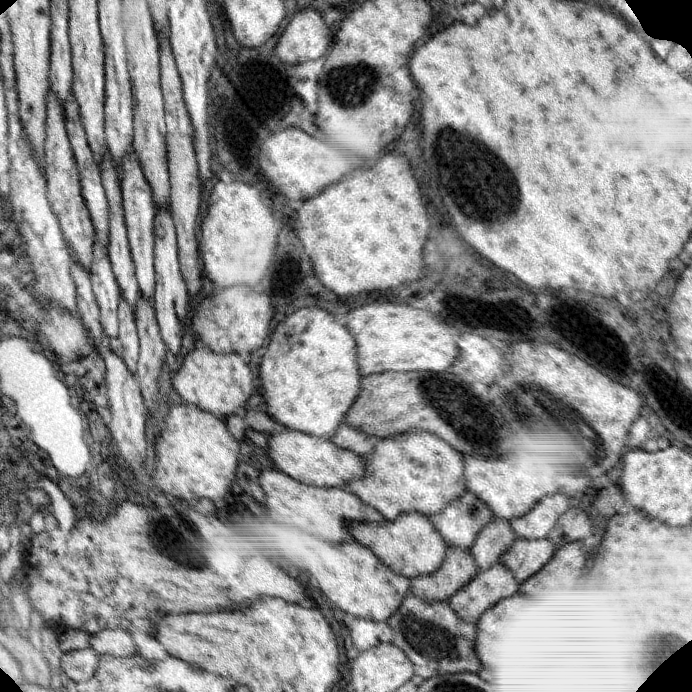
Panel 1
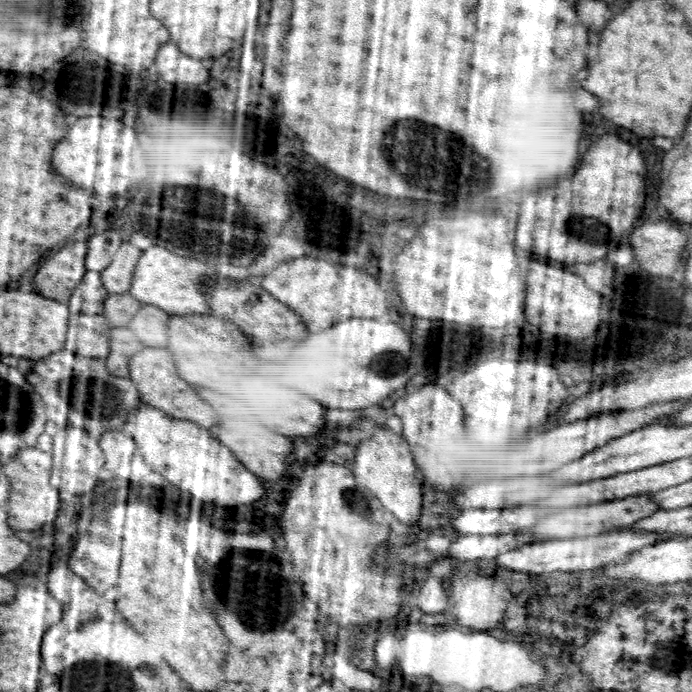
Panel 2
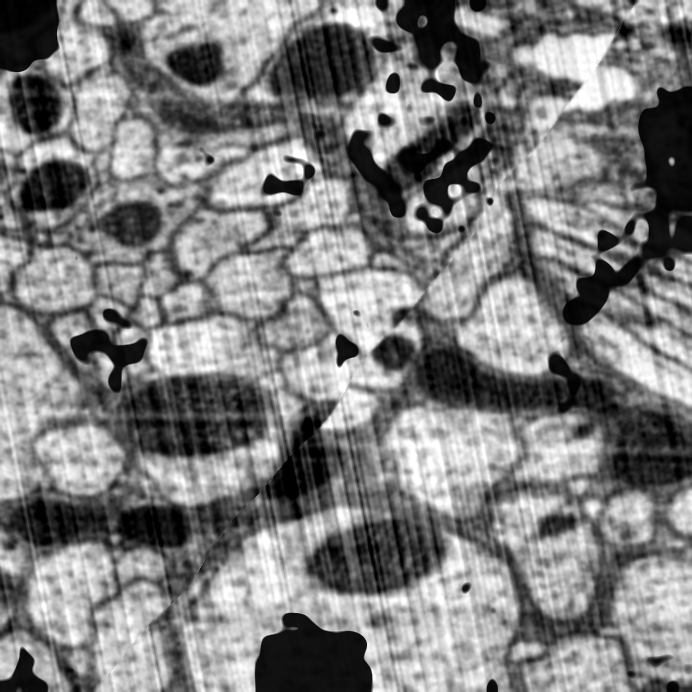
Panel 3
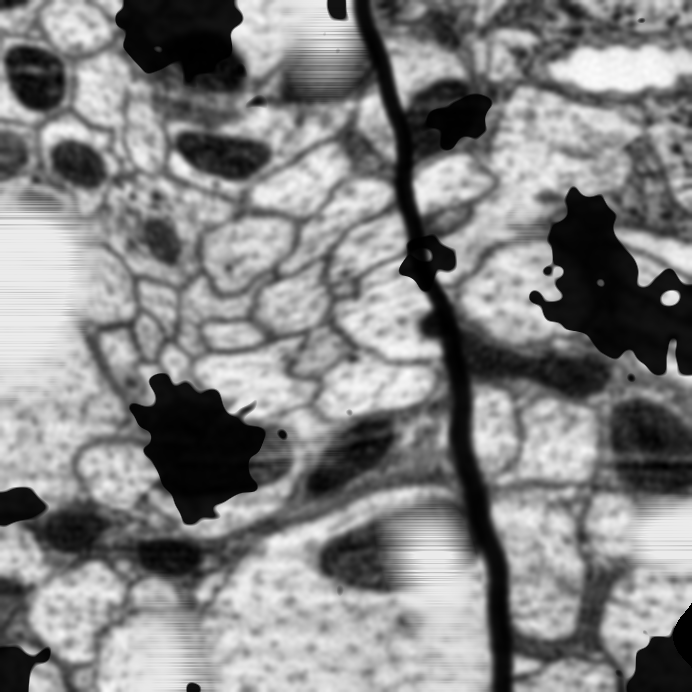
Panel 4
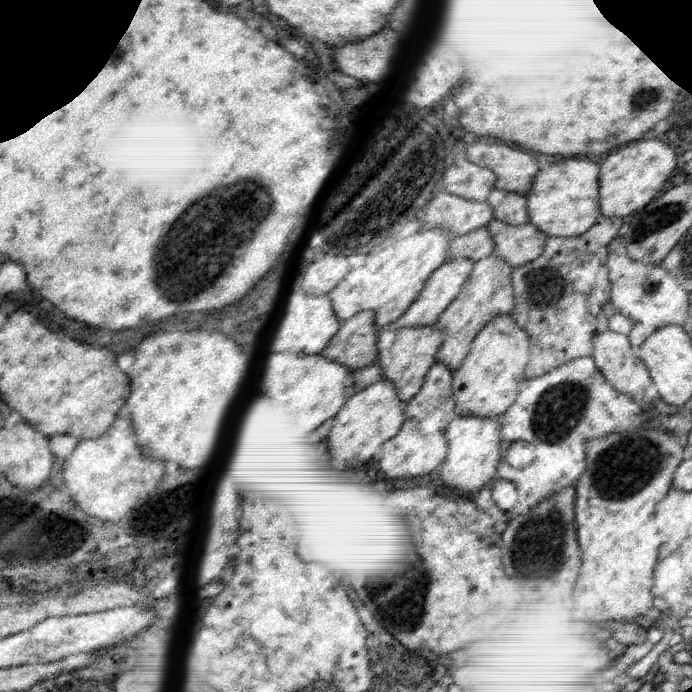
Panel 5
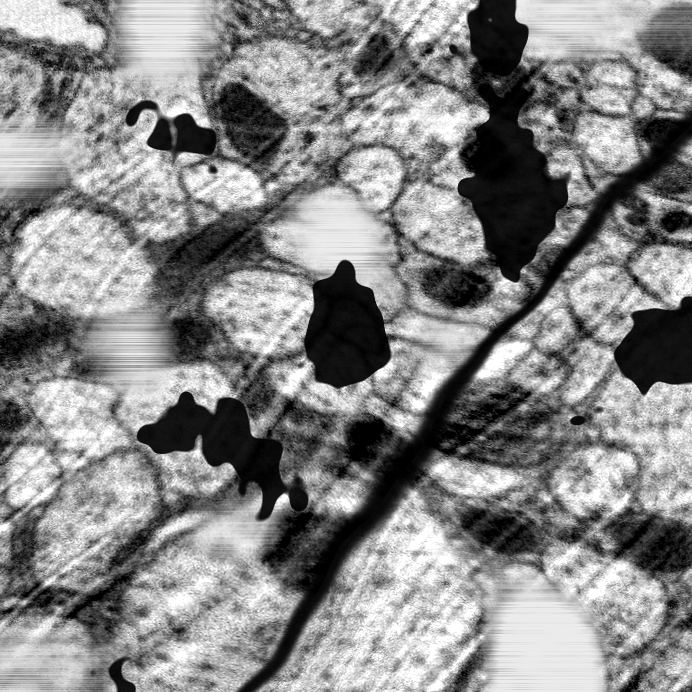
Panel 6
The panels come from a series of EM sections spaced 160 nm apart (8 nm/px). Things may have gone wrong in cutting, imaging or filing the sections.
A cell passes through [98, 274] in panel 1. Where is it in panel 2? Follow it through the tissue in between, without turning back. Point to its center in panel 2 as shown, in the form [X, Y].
[606, 516]

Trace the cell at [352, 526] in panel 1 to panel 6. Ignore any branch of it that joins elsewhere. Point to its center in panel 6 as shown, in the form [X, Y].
[431, 216]

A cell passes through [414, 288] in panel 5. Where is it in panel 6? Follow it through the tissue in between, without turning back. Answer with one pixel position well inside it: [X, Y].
[412, 376]

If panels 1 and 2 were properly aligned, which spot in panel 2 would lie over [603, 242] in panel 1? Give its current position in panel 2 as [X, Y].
[312, 62]

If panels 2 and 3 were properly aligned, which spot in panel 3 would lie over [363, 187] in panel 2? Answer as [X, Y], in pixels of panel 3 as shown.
[313, 519]

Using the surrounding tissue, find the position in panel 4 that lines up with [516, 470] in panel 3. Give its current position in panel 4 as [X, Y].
[489, 467]

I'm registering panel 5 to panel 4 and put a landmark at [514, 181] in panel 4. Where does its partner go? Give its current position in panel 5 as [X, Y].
[292, 555]

